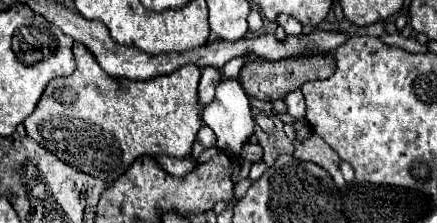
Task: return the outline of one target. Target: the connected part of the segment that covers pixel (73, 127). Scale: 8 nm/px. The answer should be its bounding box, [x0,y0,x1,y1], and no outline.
[23,44,203,184]

